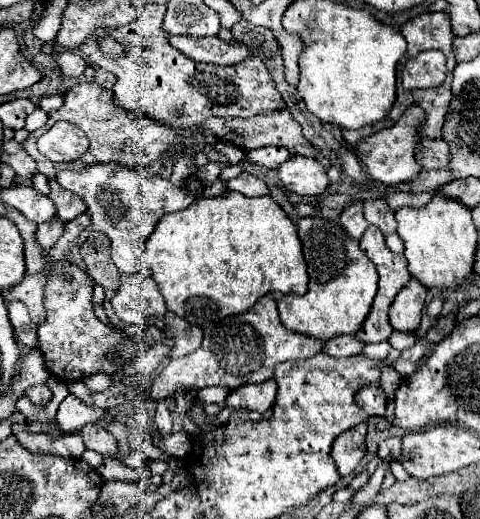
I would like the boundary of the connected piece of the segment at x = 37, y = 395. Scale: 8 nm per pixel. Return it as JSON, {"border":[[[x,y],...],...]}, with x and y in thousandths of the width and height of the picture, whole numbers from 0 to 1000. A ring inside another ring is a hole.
{"border":[[[73,742],[52,753],[52,761],[73,776],[73,780],[94,780],[106,769],[106,750],[98,742]]]}

